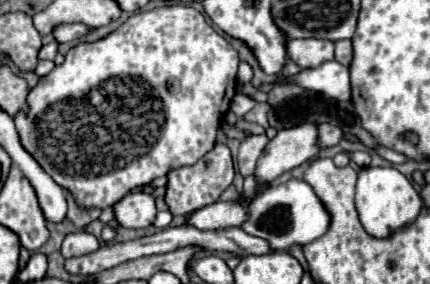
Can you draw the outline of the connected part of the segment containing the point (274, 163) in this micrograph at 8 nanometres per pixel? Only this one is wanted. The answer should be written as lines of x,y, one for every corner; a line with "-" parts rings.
301,122
299,126
283,128
273,140
269,140
263,156
259,158
255,176
257,182
269,182
287,170
293,170
321,152
319,124

